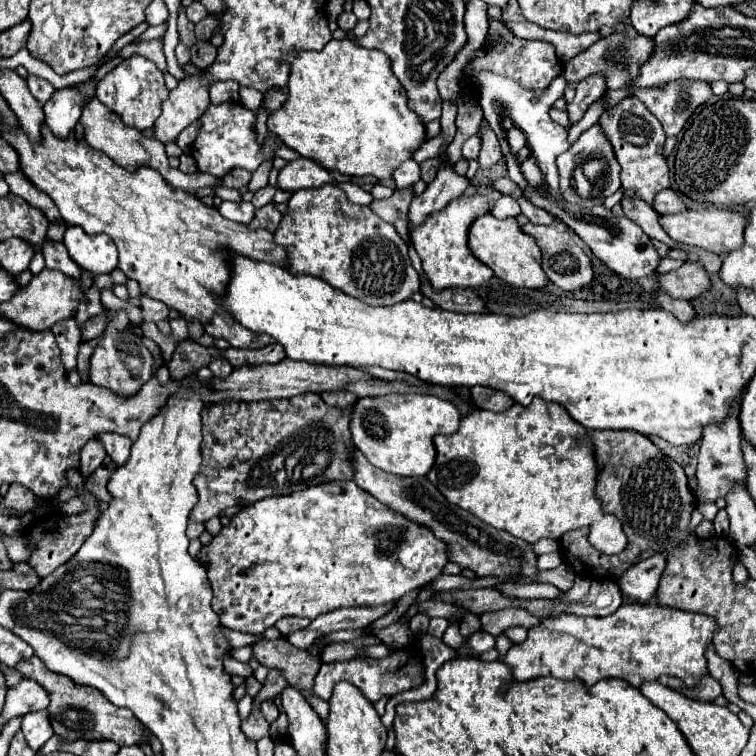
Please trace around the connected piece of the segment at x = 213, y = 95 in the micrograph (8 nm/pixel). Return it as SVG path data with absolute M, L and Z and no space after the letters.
M219 81L210 86L210 102L218 105L227 101L239 100L240 86L235 81Z

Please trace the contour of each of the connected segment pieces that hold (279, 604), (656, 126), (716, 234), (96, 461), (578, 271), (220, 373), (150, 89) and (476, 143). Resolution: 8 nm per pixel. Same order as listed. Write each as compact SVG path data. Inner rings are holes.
M332 481L326 485L306 487L298 493L256 501L240 511L230 525L202 549L202 559L210 563L208 579L214 591L212 609L220 617L220 623L252 635L264 633L286 615L316 619L318 615L334 609L376 607L398 601L406 593L434 581L442 575L446 563L450 563L448 545L442 539L436 539L428 527L388 509L374 495L362 491L354 481ZM420 535L428 537L436 547L436 555L434 561L422 563L420 571L410 571L400 563L398 549L402 543L414 541Z
M636 97L622 99L616 107L610 107L602 113L598 121L600 129L608 137L608 141L614 147L614 155L622 167L620 179L622 179L622 189L634 191L634 195L648 205L652 205L652 199L656 193L664 191L670 187L670 169L668 169L668 159L664 155L664 129L662 123L640 103Z
M702 205L698 209L690 209L676 215L662 215L660 225L666 229L666 233L678 241L702 247L706 251L712 251L720 257L728 255L736 247L742 247L744 243L744 229L746 229L748 217L732 207L716 207L716 205Z
M90 439L80 451L80 473L84 477L90 477L102 465L104 457L106 457L106 451L102 443L98 439Z
M526 223L522 229L536 239L536 243L538 243L538 247L542 251L542 267L544 267L544 273L546 273L546 277L548 277L550 283L558 285L564 291L574 291L578 287L588 285L594 279L594 271L590 267L590 255L588 255L588 251L578 241L574 241L570 235L558 233L552 225ZM576 261L578 261L578 267L576 267Z
M214 359L210 365L210 371L214 373L214 377L218 377L218 379L226 379L228 375L230 375L230 371L234 369L228 361L224 361L224 359Z
M132 55L130 59L124 59L118 67L114 67L102 81L96 83L96 95L106 107L118 113L128 127L148 129L158 119L162 101L168 97L168 89L164 85L164 75L154 61L142 55Z
M472 135L472 137L464 143L462 153L464 153L464 157L466 157L466 159L476 159L476 157L478 157L478 153L480 153L480 149L482 149L480 135Z

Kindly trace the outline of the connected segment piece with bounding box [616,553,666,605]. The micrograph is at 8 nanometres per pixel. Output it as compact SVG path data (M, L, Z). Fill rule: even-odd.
M656 553L636 565L632 565L622 577L618 577L620 591L634 603L648 603L658 587L660 575L664 571L664 555Z

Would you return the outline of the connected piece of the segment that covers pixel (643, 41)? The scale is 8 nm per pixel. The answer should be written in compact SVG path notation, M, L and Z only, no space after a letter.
M614 29L614 33L602 37L598 43L594 43L592 47L588 47L588 51L576 55L574 59L570 59L568 63L564 63L564 79L570 83L578 83L582 79L586 79L592 73L604 73L606 75L606 87L614 89L614 87L624 87L628 83L628 79L634 79L638 75L640 65L652 55L652 39L638 35L636 39L626 39L624 35L620 35L620 29Z

